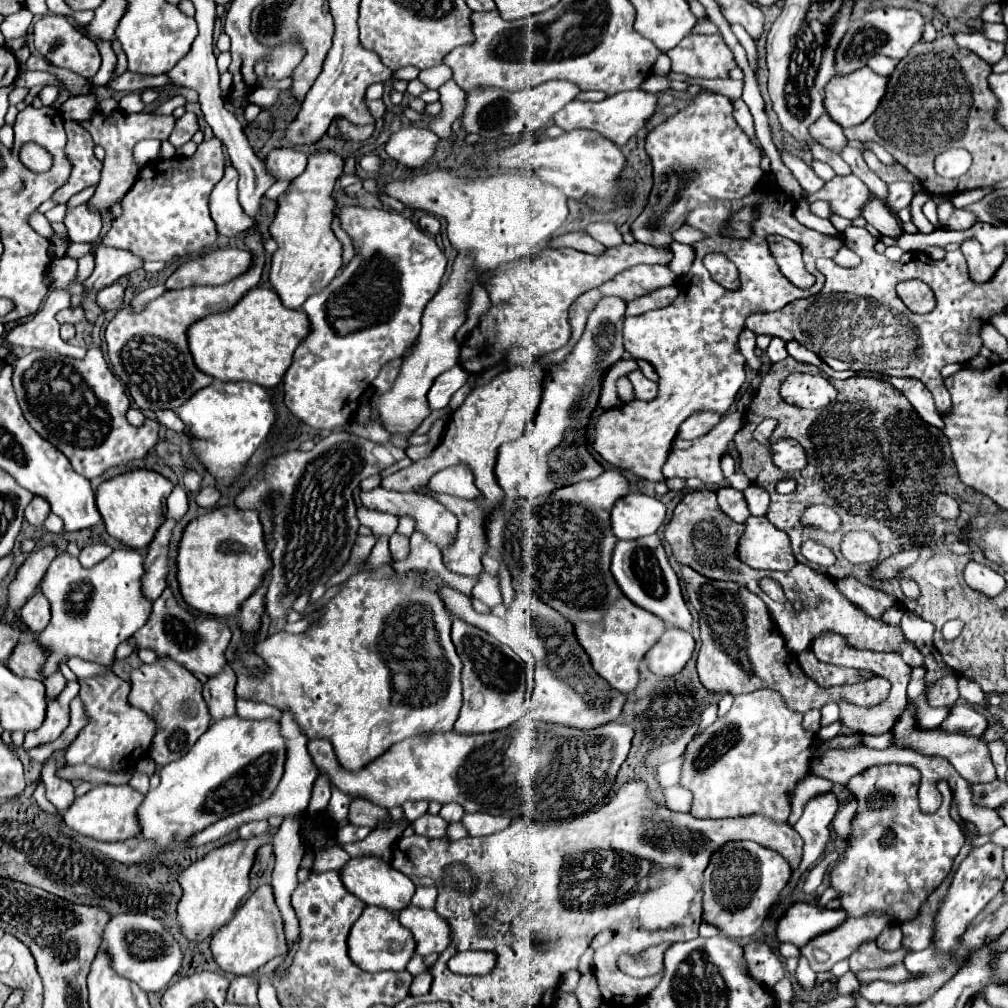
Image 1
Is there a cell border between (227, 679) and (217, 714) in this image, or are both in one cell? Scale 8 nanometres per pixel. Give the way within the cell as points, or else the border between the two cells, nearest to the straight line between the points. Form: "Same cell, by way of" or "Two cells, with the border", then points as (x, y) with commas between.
Same cell, by way of (221, 688), (221, 706)

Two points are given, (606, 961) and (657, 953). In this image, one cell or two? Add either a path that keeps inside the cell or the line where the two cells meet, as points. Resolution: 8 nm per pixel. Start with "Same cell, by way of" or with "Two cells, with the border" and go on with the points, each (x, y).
Two cells, with the border (621, 955), (619, 960), (617, 960), (618, 967), (626, 975), (635, 978), (646, 978), (664, 970)

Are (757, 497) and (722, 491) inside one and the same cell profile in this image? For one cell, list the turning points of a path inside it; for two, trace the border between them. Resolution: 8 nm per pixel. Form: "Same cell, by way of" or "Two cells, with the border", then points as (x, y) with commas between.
Two cells, with the border (742, 491), (751, 514)

